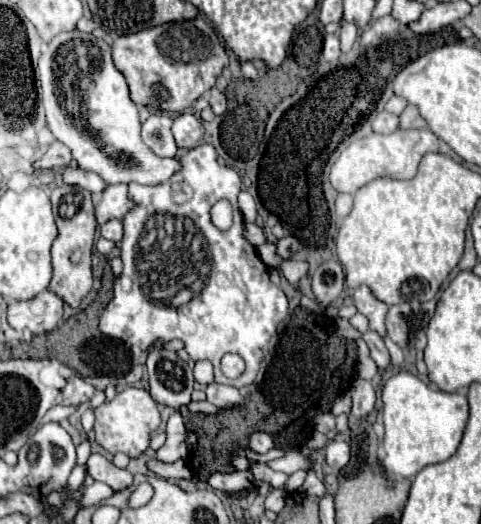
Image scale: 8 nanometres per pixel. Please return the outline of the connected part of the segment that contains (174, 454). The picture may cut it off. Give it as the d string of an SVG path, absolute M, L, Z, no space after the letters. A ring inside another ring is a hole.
M174 412L168 418L168 428L174 428L174 432L166 434L168 436L166 444L156 452L156 458L162 462L176 462L176 460L186 458L186 454L188 454L188 446L186 446L188 428L186 428L180 412Z

